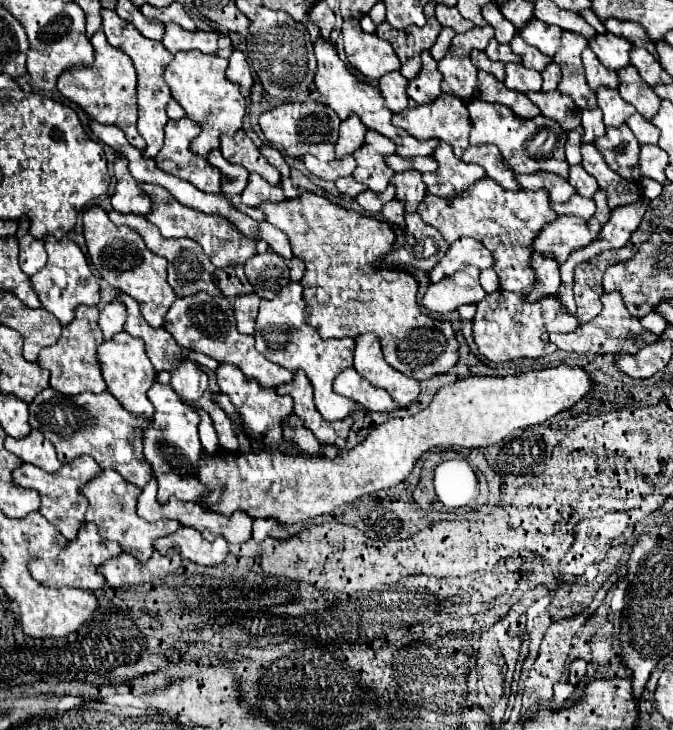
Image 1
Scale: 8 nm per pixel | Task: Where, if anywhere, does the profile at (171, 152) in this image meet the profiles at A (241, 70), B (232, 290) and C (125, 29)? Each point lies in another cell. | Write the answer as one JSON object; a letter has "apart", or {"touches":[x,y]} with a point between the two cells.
{"A":"apart","B":"apart","C":{"touches":[163,138]}}

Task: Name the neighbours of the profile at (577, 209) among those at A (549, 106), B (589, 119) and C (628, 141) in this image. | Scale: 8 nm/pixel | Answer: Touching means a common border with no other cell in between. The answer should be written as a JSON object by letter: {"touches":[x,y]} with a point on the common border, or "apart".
{"A":"apart","B":"apart","C":"apart"}

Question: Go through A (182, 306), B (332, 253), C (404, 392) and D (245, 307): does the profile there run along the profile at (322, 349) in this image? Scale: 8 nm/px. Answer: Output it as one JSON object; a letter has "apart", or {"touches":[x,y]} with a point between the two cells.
{"A":{"touches":[268,358]},"B":{"touches":[311,325]},"C":{"touches":[353,352]},"D":{"touches":[256,316]}}

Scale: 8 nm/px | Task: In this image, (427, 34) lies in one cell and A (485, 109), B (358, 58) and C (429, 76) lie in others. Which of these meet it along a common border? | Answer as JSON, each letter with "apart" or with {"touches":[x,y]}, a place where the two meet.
{"A":"apart","B":{"touches":[392,48]},"C":{"touches":[421,64]}}

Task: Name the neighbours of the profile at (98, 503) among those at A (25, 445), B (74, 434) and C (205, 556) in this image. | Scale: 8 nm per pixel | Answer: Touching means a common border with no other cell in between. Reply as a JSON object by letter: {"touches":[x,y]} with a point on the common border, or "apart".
{"A":"apart","B":{"touches":[123,477]},"C":{"touches":[164,536]}}

